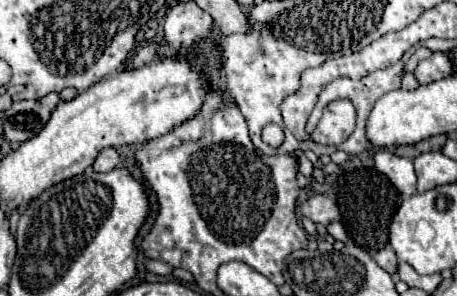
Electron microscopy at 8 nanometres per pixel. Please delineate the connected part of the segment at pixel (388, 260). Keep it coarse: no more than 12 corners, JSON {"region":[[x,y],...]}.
{"region":[[389,245],[373,259],[389,275],[397,273],[397,257]]}

